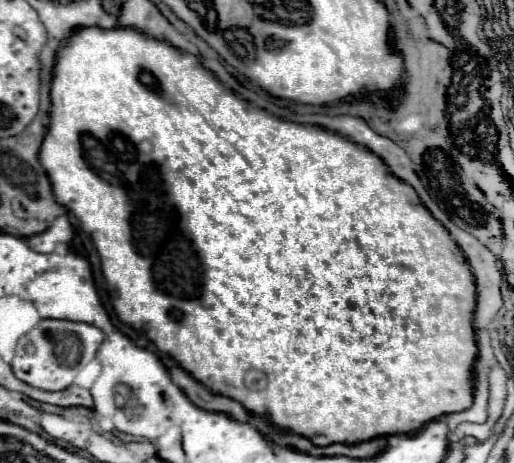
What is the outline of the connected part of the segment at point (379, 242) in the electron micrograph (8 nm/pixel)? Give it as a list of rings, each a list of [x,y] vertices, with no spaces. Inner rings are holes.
[[[77,27],[61,45],[59,53],[57,53],[57,63],[55,63],[55,79],[51,83],[51,109],[49,109],[49,127],[45,133],[45,143],[41,145],[41,165],[45,167],[51,187],[53,187],[53,195],[57,199],[57,203],[65,205],[81,223],[81,229],[85,233],[91,233],[91,239],[99,251],[101,257],[101,269],[103,269],[103,277],[107,281],[107,289],[113,301],[113,307],[119,315],[119,319],[127,325],[131,325],[133,329],[145,333],[159,351],[169,353],[185,371],[189,371],[199,383],[203,383],[205,387],[209,387],[213,393],[219,395],[227,395],[235,401],[239,401],[245,409],[259,413],[259,415],[267,415],[271,419],[271,423],[275,427],[279,427],[281,431],[293,431],[299,433],[307,439],[311,439],[315,445],[323,447],[323,445],[331,445],[331,443],[361,443],[361,441],[369,441],[373,437],[379,435],[393,435],[393,423],[419,423],[419,427],[409,427],[409,433],[421,429],[425,423],[437,419],[439,415],[445,413],[455,413],[455,411],[463,411],[465,407],[469,407],[469,403],[473,403],[473,361],[477,355],[477,343],[475,343],[475,331],[471,327],[473,321],[473,311],[475,311],[475,299],[477,299],[477,287],[473,281],[473,273],[471,267],[463,255],[463,251],[457,247],[457,243],[451,239],[449,231],[445,231],[445,227],[429,213],[429,209],[421,203],[417,191],[407,185],[405,181],[397,179],[389,167],[385,167],[385,161],[377,155],[373,155],[367,147],[361,147],[359,143],[349,141],[347,137],[341,137],[329,129],[317,127],[317,125],[301,125],[301,123],[293,123],[293,121],[283,121],[275,115],[271,115],[269,111],[247,103],[243,97],[239,97],[237,93],[233,93],[229,87],[225,87],[213,71],[205,69],[199,61],[197,55],[185,53],[173,45],[169,45],[167,41],[159,41],[153,37],[145,37],[145,33],[139,33],[137,29],[131,27],[113,27],[113,29],[101,29],[101,27]],[[301,165],[311,165],[305,167],[303,171],[303,183],[299,177]],[[313,187],[321,187],[323,193],[319,195],[311,195],[305,193]],[[249,373],[257,373],[257,377],[265,377],[265,387],[263,389],[255,389],[253,385],[247,383]]]

